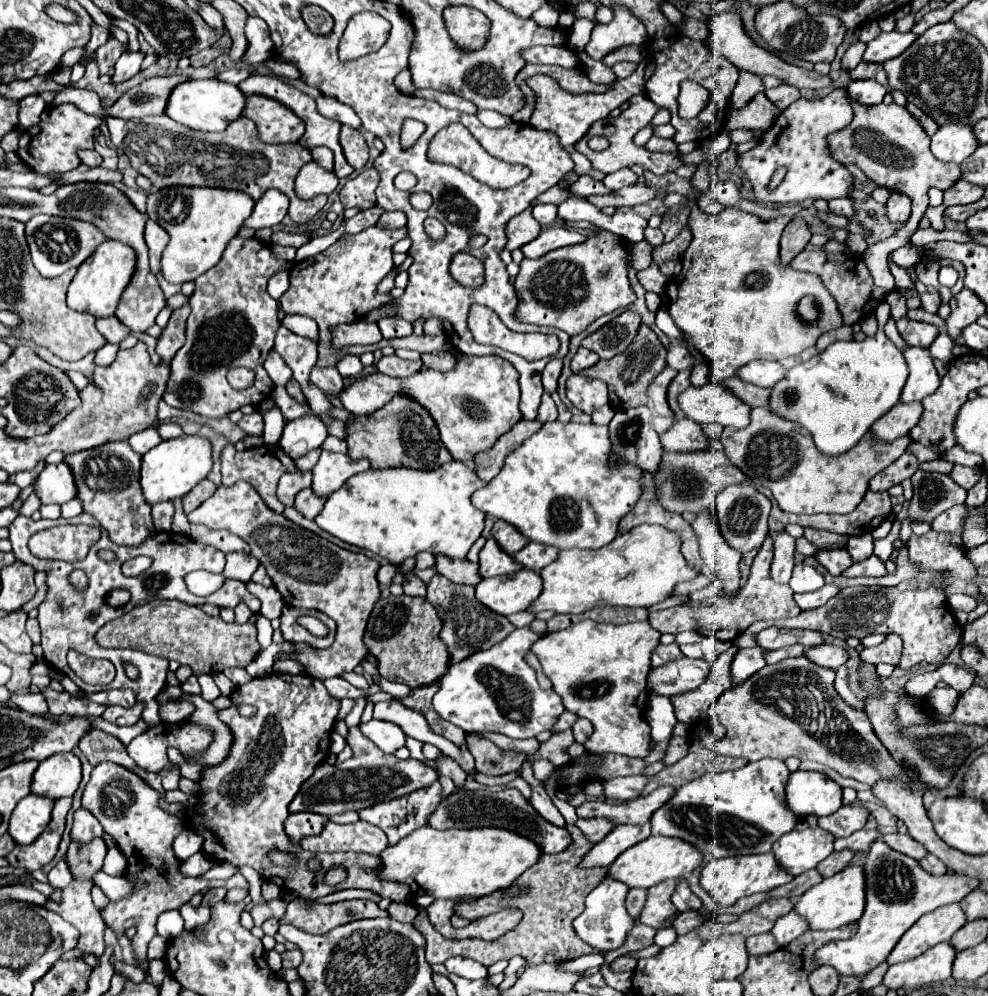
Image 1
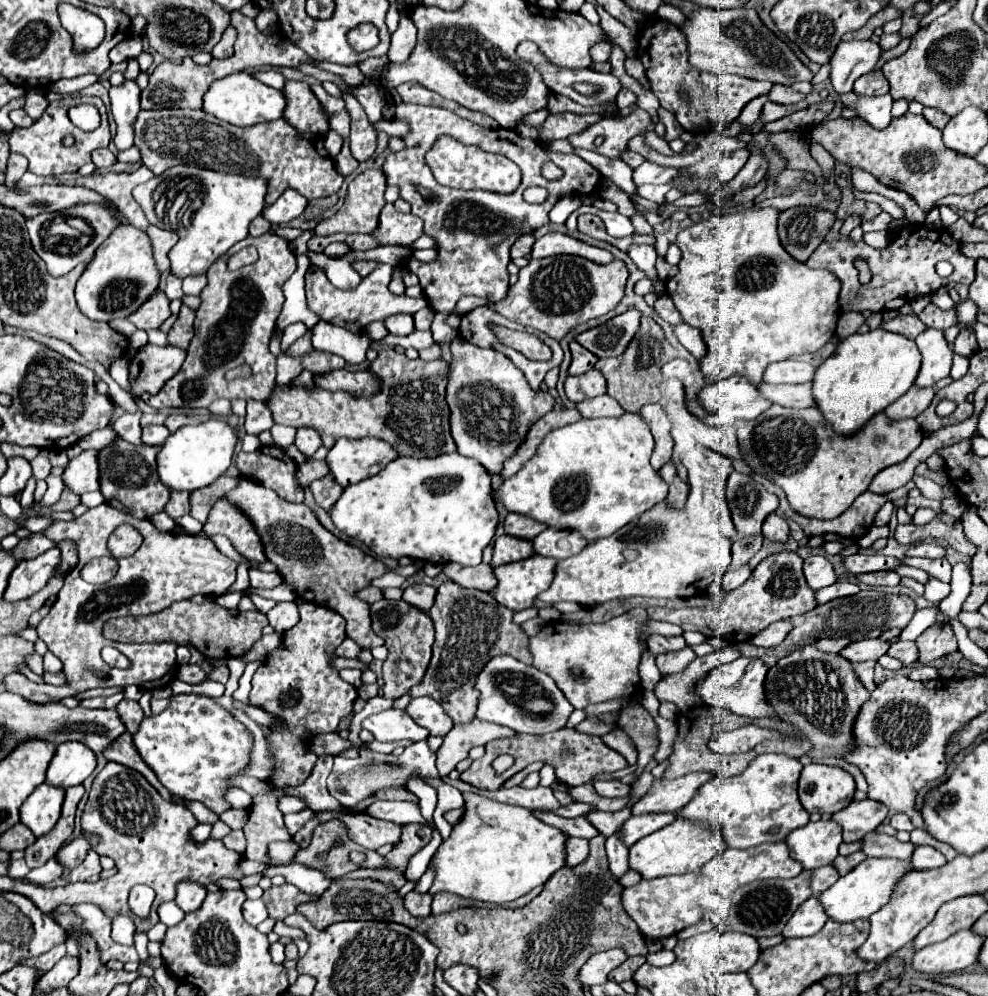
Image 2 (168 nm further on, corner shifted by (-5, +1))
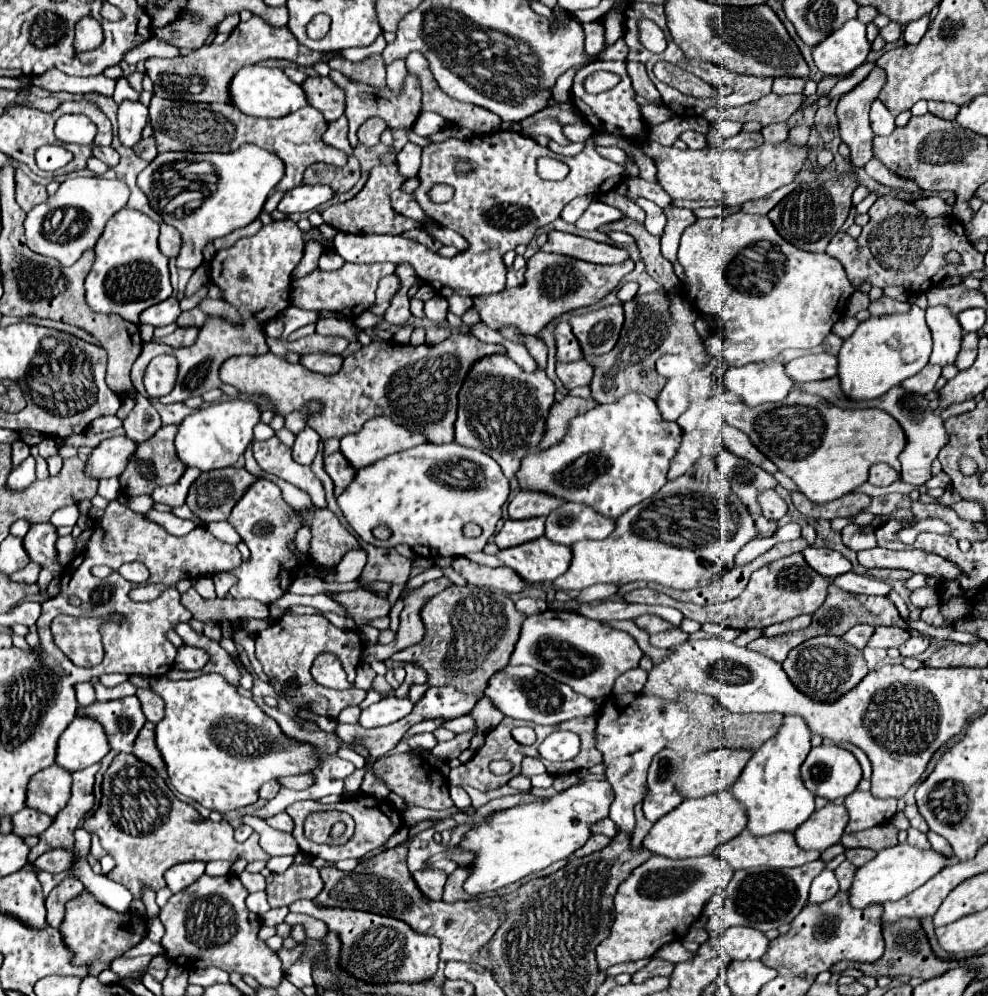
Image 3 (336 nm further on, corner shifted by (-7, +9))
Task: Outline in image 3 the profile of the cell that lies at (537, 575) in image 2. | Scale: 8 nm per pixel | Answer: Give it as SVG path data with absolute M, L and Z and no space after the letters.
M539 537L533 539L529 543L521 543L517 547L509 547L509 549L501 549L497 555L487 555L487 553L471 553L467 555L467 559L479 563L479 565L487 565L487 567L511 567L515 569L523 579L527 579L527 583L547 583L557 579L559 575L563 575L569 569L571 563L571 547L567 545L559 545L547 537Z

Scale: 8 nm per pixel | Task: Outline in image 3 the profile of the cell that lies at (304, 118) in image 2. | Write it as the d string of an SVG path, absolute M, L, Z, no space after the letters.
M309 77L303 83L309 105L319 109L325 119L335 121L345 111L345 91L331 77Z

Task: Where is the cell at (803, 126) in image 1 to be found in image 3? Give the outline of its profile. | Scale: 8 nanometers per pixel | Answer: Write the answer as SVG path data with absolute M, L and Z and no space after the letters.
M851 19L813 47L813 61L821 73L849 73L865 61L869 51L865 25Z

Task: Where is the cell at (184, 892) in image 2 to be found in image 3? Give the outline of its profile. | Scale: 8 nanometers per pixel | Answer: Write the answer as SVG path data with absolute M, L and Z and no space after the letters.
M199 861L177 863L175 867L165 871L165 881L167 881L167 887L175 893L175 891L183 891L183 887L189 887L203 873L205 873L205 865Z

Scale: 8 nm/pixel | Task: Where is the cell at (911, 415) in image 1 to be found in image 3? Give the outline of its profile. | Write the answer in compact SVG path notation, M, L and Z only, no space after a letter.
M925 365L915 377L905 379L901 385L909 391L915 391L919 395L927 395L929 391L935 389L937 379L941 377L941 367L939 365Z

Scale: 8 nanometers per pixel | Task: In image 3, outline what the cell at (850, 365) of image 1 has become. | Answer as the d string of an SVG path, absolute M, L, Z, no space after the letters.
M912 304L907 313L869 317L843 341L839 351L841 389L853 401L875 399L899 385L903 379L917 375L929 363L931 347L933 337L925 323L925 311L916 304Z

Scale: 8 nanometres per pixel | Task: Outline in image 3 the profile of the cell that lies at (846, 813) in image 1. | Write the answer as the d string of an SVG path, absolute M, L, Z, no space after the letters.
M853 791L845 799L845 807L849 811L845 833L855 833L891 821L897 811L897 799L877 799L871 793Z

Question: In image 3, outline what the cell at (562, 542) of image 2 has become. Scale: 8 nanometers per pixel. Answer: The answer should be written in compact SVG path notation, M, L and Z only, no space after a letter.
M563 503L547 515L545 535L563 545L573 545L583 539L607 539L615 529L615 519L597 513L583 503Z

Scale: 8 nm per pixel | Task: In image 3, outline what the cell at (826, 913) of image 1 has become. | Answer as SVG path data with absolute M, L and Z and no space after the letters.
M901 843L889 849L883 849L877 853L875 859L871 859L867 865L859 867L855 875L855 883L849 889L851 891L851 905L857 909L863 909L871 903L887 903L887 901L897 901L923 883L927 883L933 875L937 875L943 867L947 867L947 857L943 853L937 853L933 849L917 849L911 847L909 843Z

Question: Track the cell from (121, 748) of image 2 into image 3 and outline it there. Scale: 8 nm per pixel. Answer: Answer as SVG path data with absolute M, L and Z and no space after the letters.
M145 723L143 731L139 733L139 739L135 741L135 757L147 761L151 767L155 767L155 771L159 771L159 775L163 779L167 779L167 771L165 771L165 763L163 763L163 757L157 749L157 743L155 743L155 723Z

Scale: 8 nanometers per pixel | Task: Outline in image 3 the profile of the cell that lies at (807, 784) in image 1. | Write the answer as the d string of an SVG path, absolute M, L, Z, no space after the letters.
M821 743L819 747L813 747L801 767L801 777L805 781L805 787L813 791L819 797L825 797L829 801L835 801L837 797L847 797L851 795L859 781L861 781L861 765L855 759L855 755L839 745L825 745Z

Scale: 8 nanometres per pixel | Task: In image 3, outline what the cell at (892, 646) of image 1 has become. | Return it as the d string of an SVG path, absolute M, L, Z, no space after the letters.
M911 637L907 643L903 643L903 645L899 647L899 651L901 651L903 657L917 657L917 655L921 655L927 647L929 647L929 641L927 641L925 637Z

